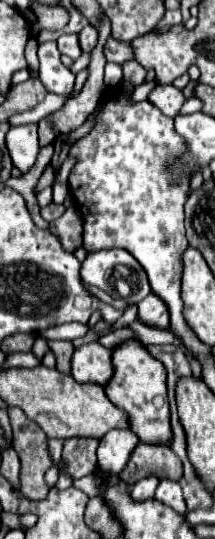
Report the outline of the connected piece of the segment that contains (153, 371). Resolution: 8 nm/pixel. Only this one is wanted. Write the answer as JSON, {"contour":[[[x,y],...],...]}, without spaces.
{"contour":[[[128,340],[120,344],[114,354],[114,376],[112,380],[104,386],[106,396],[110,402],[126,412],[128,424],[132,432],[140,438],[144,444],[166,444],[170,446],[170,436],[172,436],[172,426],[170,426],[170,410],[168,410],[168,396],[166,396],[166,370],[160,360],[152,358],[142,342]]]}

